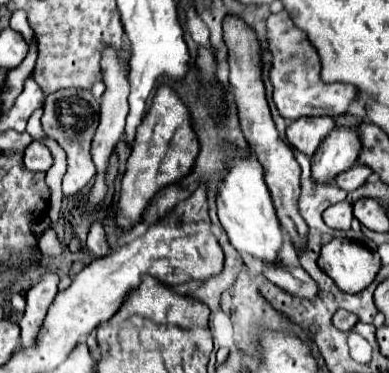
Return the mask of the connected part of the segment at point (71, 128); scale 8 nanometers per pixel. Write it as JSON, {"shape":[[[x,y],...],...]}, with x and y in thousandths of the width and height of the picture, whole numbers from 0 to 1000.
{"shape":[[[149,241],[134,257],[118,257],[113,268],[113,311],[108,311],[108,349],[118,365],[139,370],[175,413],[175,466],[165,472],[165,525],[185,525],[206,515],[247,466],[247,445],[231,418],[231,381],[252,338],[257,311],[257,279],[237,257],[231,241]]]}

